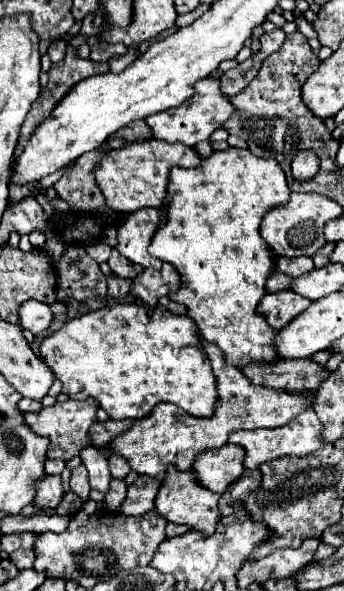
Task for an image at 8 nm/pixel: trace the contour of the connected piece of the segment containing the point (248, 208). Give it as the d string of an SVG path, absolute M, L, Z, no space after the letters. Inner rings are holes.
M227 148L223 152L213 152L211 158L205 158L197 168L173 168L171 182L167 190L167 200L163 210L163 222L155 232L149 254L169 262L181 274L181 288L169 298L187 306L187 316L195 320L201 336L219 346L225 354L225 362L231 366L247 366L251 362L279 362L275 338L279 330L267 324L267 318L257 310L261 298L267 294L265 282L273 272L275 258L267 242L259 234L259 226L267 210L285 206L289 202L289 186L285 172L277 160L265 160L249 150Z

